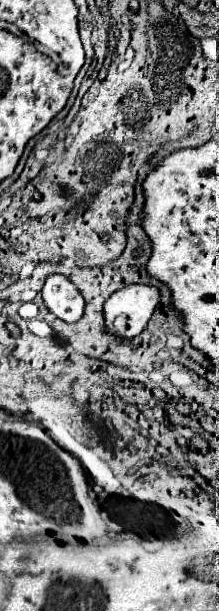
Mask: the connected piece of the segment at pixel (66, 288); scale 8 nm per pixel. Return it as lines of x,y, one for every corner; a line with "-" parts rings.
51,274
43,286
43,300
49,312
65,322
77,322
83,316
83,296
77,286
63,274

